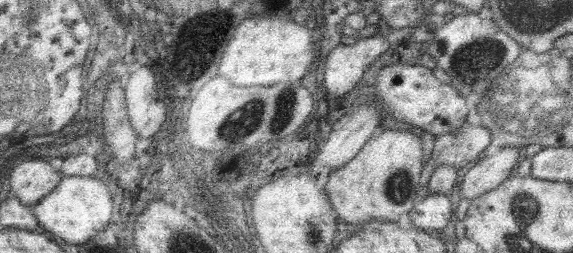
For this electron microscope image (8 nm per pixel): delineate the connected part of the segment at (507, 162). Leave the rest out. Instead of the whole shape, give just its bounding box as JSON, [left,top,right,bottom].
[456,146,521,200]

